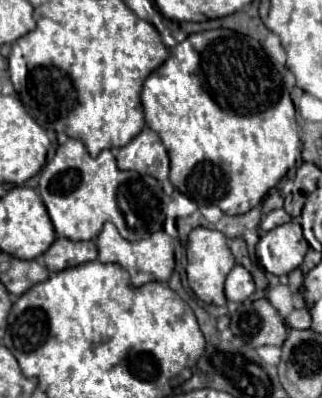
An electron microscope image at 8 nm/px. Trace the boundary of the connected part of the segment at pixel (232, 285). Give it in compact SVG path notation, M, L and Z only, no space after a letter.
M236 264L226 278L224 292L226 292L226 298L232 302L242 302L242 300L250 298L254 294L254 280L252 280L250 272L244 266Z

